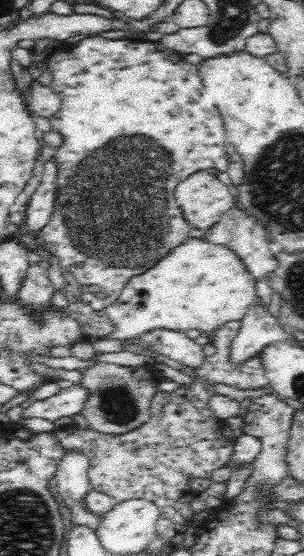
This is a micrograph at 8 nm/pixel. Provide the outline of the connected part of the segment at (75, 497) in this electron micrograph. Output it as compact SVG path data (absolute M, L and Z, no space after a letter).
M68 452L62 456L54 478L58 485L60 499L64 507L73 513L73 507L83 501L84 495L92 488L88 478L88 457L78 452Z

